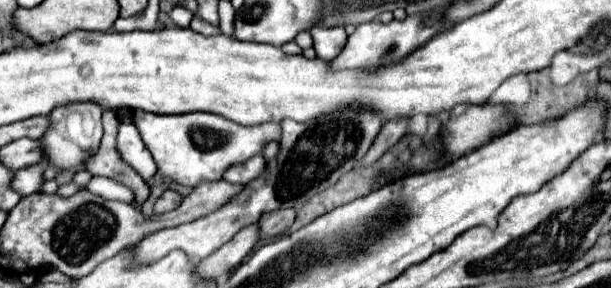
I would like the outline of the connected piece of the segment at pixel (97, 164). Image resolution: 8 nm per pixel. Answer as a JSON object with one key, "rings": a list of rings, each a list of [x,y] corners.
{"rings":[[[112,109],[104,111],[104,137],[102,143],[98,147],[98,151],[94,151],[88,159],[86,159],[86,169],[92,175],[102,175],[102,177],[110,177],[116,179],[128,187],[134,189],[134,203],[142,205],[148,195],[150,189],[146,187],[144,179],[134,171],[134,167],[130,167],[128,163],[122,161],[118,149],[116,149],[116,135],[118,135],[118,125],[120,119]]]}

